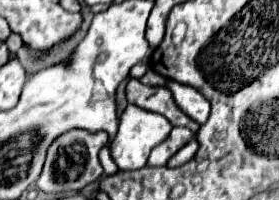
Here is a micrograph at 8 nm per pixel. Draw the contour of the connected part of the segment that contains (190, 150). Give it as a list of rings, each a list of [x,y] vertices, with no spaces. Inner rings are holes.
[[[193,139],[193,141],[189,141],[183,149],[179,149],[171,159],[169,159],[169,163],[167,163],[167,167],[179,167],[179,165],[183,165],[183,163],[187,163],[195,153],[197,153],[197,141]]]

